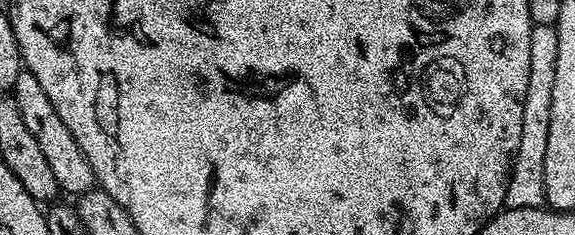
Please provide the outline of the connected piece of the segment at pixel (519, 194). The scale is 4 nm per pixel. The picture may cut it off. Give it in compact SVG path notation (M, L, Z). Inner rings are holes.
M540 25L532 29L532 65L528 69L528 97L524 97L524 125L520 129L520 145L514 154L514 166L506 190L505 206L516 209L541 207L544 197L544 149L548 145L548 121L552 117L552 84L556 78L556 41L554 27Z

